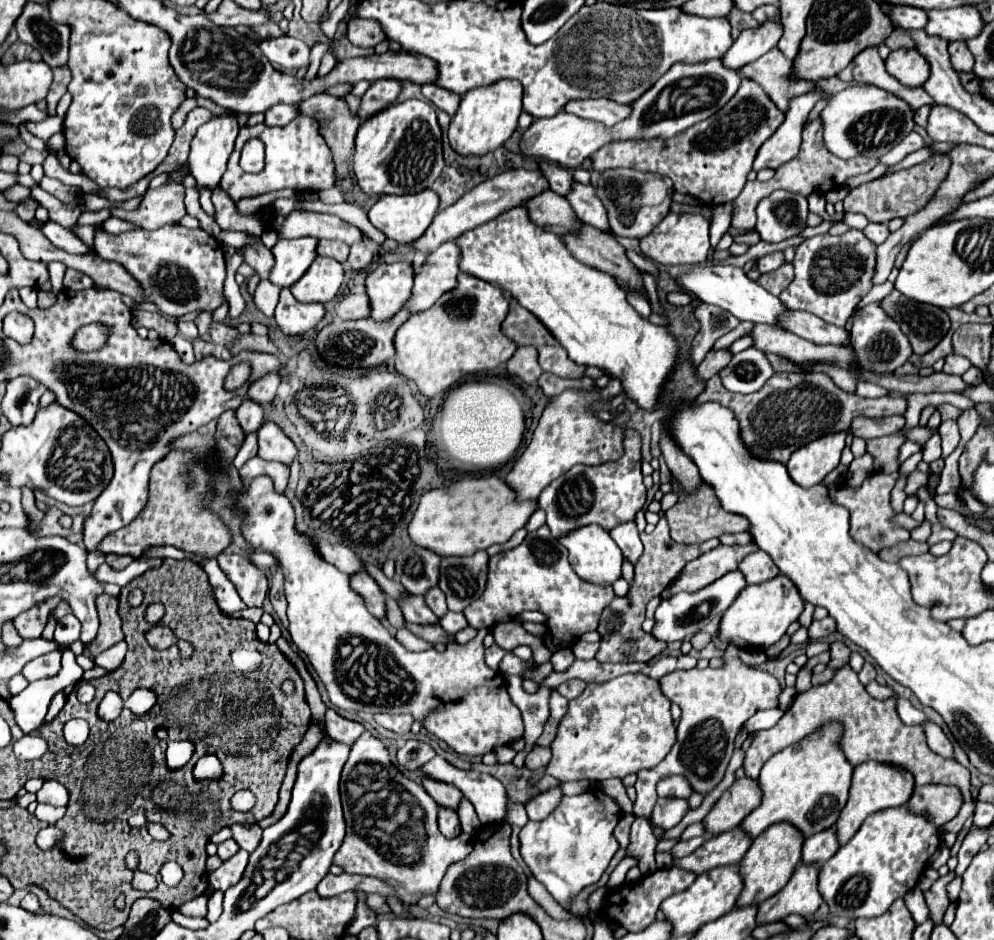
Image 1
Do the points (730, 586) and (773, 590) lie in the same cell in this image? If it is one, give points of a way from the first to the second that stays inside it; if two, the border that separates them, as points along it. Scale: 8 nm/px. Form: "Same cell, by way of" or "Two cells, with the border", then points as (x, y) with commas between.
Two cells, with the border (723, 615), (729, 609), (729, 606), (731, 606), (731, 604), (735, 602), (737, 596), (739, 596), (739, 594), (741, 594), (741, 592), (748, 585)

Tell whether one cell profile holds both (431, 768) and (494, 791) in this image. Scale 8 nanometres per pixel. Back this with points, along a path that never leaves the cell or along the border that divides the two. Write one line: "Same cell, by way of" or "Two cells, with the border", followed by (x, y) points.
Same cell, by way of (458, 778)

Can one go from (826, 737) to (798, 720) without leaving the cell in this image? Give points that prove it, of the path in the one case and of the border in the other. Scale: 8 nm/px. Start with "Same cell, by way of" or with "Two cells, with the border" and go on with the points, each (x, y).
Two cells, with the border (787, 746), (798, 744), (801, 740), (818, 732), (820, 727), (839, 723), (842, 726), (839, 744), (841, 750), (845, 753), (845, 758)

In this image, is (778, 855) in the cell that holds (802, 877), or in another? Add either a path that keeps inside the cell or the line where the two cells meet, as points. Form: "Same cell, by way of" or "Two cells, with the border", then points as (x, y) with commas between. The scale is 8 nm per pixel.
Two cells, with the border (758, 905), (775, 896), (777, 892), (780, 892), (791, 879), (795, 868), (801, 863)

